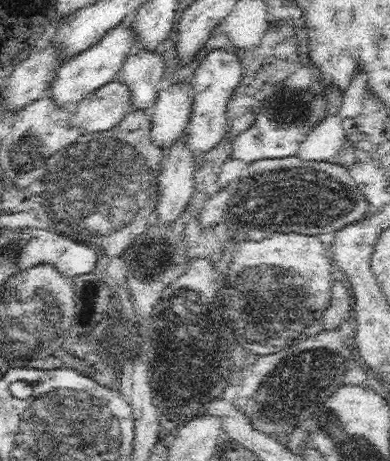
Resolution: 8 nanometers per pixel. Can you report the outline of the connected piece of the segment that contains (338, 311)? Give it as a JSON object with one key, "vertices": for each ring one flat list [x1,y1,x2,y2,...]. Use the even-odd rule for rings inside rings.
{"vertices":[[331,282,330,303,324,310,323,328,324,330,337,330,339,325,349,318,349,311,353,306,353,296,349,293,347,283]]}

